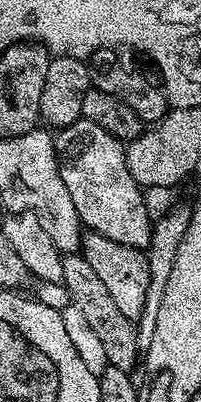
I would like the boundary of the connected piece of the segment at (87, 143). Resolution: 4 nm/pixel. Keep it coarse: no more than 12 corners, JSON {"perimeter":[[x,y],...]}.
{"perimeter":[[81,117],[57,131],[83,227],[146,250],[154,222],[126,146]]}

